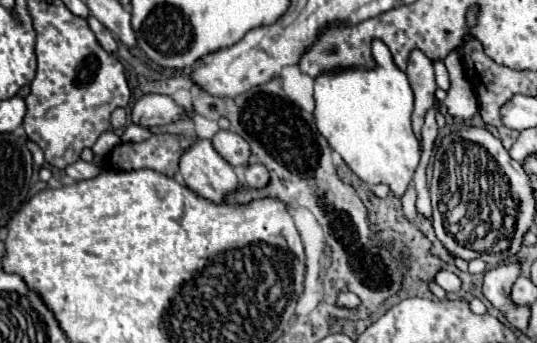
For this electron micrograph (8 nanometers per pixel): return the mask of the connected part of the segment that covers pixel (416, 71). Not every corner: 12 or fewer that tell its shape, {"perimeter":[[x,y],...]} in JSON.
{"perimeter":[[420,50],[408,60],[414,90],[412,128],[420,138],[424,114],[434,106],[434,68]]}

